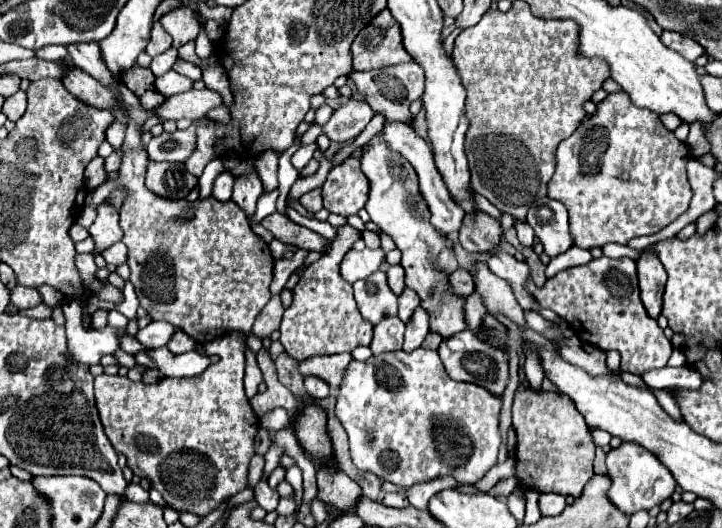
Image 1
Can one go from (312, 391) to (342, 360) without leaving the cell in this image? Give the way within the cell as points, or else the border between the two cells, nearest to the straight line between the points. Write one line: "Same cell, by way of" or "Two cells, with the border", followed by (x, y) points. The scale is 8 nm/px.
Two cells, with the border (303, 377), (309, 375), (320, 377), (330, 385), (331, 391)

